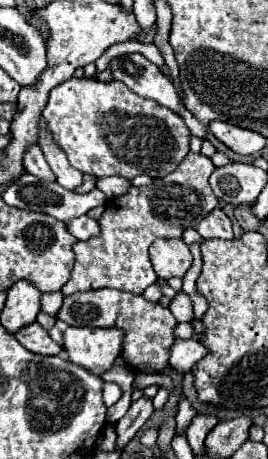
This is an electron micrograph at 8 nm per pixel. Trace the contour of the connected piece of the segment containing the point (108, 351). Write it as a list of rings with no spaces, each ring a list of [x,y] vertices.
[[[68,327],[64,331],[64,349],[68,351],[68,359],[80,367],[86,367],[88,371],[100,375],[104,373],[112,361],[116,359],[116,355],[122,349],[122,329],[114,327],[114,329],[78,329],[78,327]]]

